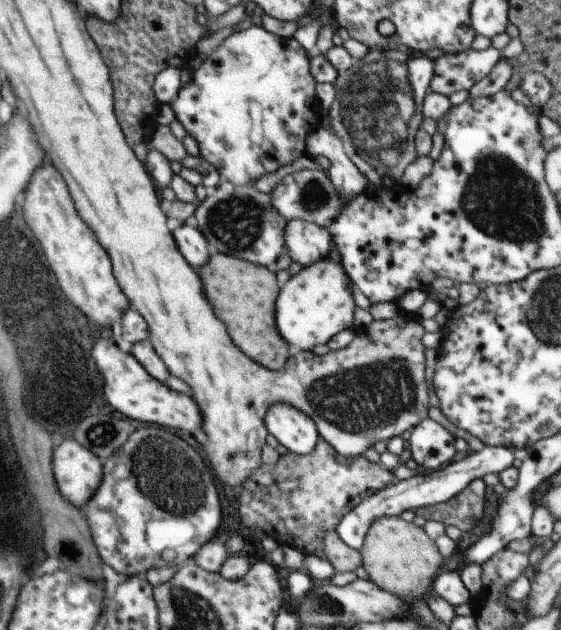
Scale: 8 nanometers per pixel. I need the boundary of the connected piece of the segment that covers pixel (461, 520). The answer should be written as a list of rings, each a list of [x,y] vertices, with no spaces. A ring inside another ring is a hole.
[[[473,479],[447,505],[424,507],[417,511],[426,520],[457,526],[462,532],[473,530],[483,518],[486,485],[483,479]]]

